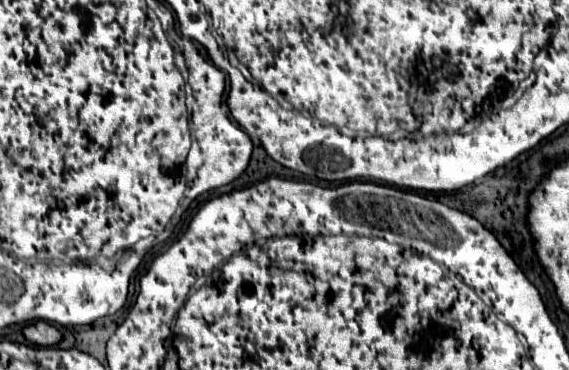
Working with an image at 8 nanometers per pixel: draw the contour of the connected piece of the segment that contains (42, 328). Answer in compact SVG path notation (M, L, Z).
M34 322L26 326L24 336L28 342L38 344L38 346L56 346L62 340L60 330L48 322Z

